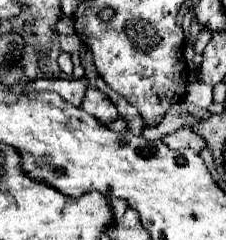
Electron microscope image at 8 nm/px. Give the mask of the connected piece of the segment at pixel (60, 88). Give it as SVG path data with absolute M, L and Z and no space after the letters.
M38 79L24 89L24 93L30 93L30 91L56 91L58 95L62 95L68 103L80 107L82 105L82 99L84 99L84 83L78 81L78 79Z

